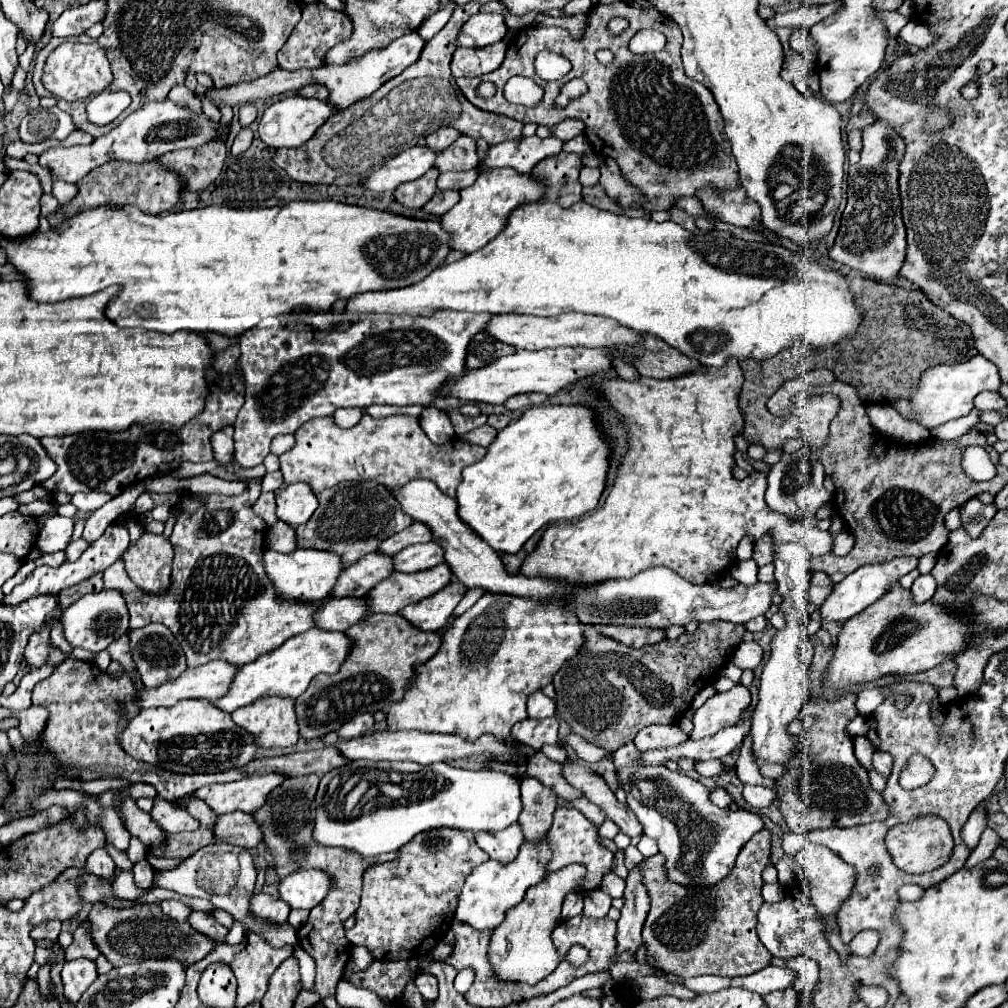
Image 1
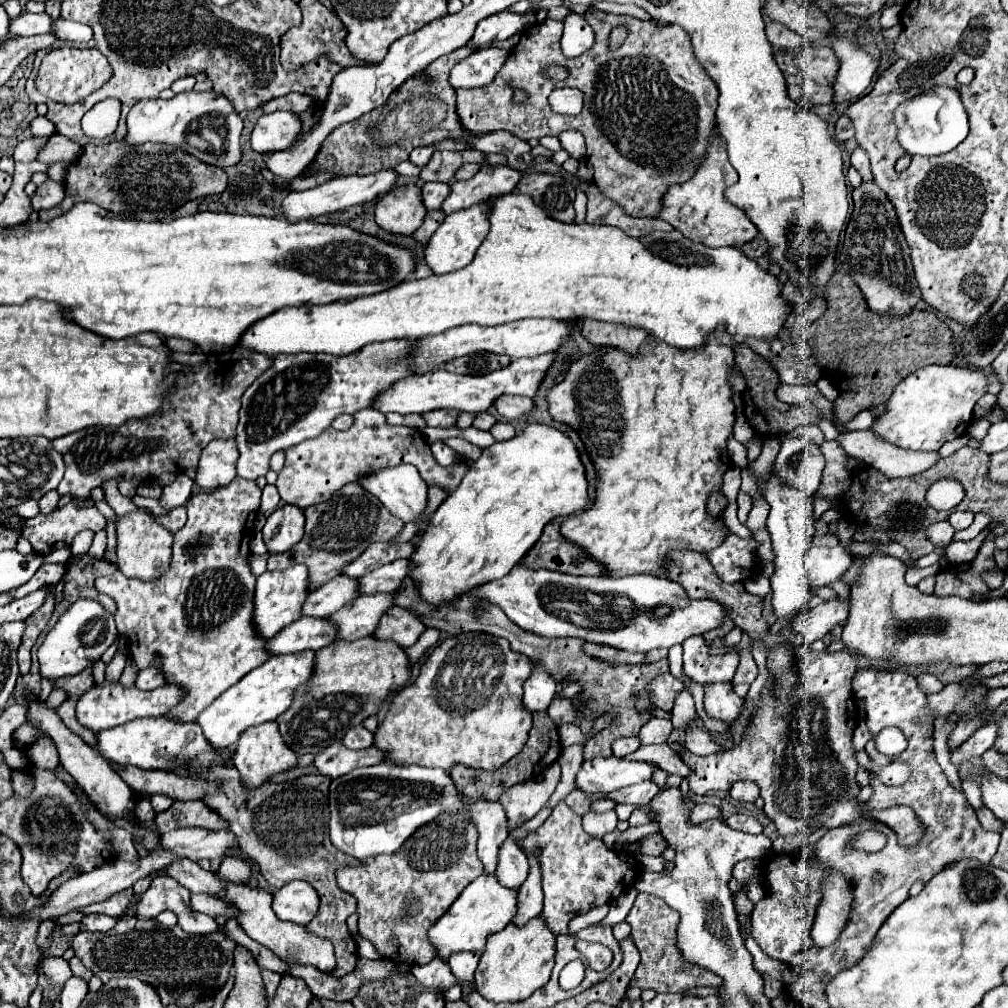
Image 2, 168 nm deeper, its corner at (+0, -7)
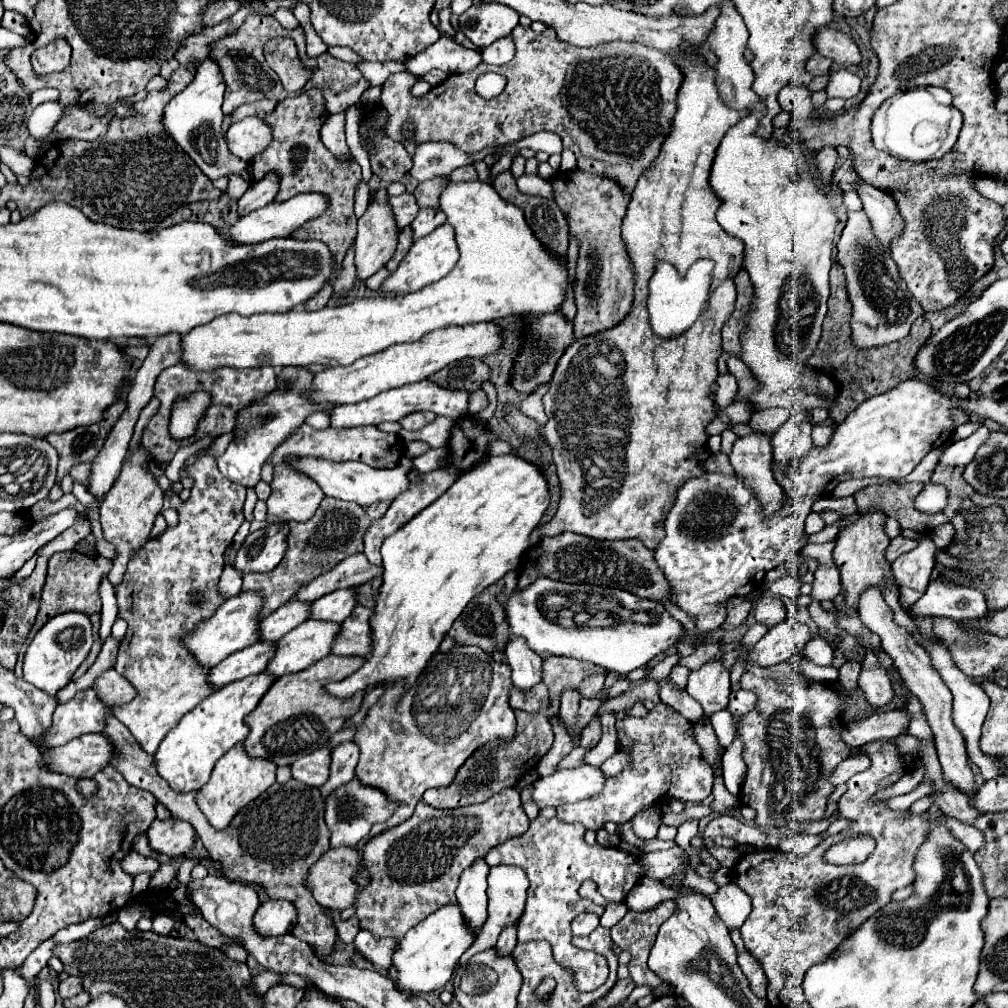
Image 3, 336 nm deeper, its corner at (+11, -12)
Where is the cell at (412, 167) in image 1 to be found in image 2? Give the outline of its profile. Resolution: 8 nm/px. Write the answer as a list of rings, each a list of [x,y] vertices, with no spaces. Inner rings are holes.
[[[383,169],[379,173],[373,175],[347,175],[347,177],[337,177],[333,181],[327,181],[315,189],[305,189],[305,191],[289,191],[289,195],[283,199],[281,209],[283,209],[283,217],[289,223],[299,223],[299,221],[307,221],[325,213],[333,213],[333,211],[345,211],[353,205],[365,205],[371,199],[377,199],[379,195],[385,195],[387,191],[391,191],[397,185],[399,175],[391,169]]]

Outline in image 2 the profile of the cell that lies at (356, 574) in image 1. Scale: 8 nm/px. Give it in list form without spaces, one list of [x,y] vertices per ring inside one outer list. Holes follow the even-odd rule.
[[[337,575],[331,583],[311,591],[303,603],[305,617],[329,617],[331,613],[339,611],[345,603],[355,599],[357,595],[357,579],[347,579],[345,575]]]

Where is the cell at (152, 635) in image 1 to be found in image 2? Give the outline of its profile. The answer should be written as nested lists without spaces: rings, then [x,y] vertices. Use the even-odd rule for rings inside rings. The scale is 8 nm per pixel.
[[[157,665],[139,671],[135,677],[135,687],[139,687],[141,691],[151,691],[151,689],[157,689],[161,685],[165,685],[165,677],[161,675]]]

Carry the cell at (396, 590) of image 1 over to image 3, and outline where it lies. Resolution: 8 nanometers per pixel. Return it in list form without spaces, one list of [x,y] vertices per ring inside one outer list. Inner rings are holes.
[[[306,620],[292,632],[278,640],[276,656],[270,660],[266,672],[284,676],[300,672],[332,652],[332,644],[340,632],[340,622]]]

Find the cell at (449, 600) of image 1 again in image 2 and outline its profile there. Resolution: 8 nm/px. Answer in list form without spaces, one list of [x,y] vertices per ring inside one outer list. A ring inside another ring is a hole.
[[[391,607],[379,621],[379,627],[375,627],[373,635],[375,639],[391,639],[399,647],[411,647],[423,631],[425,625],[421,625],[413,613],[401,607]]]

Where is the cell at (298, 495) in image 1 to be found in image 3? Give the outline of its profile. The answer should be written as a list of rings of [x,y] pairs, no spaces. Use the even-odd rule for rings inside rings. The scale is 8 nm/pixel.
[[[268,524],[266,528],[250,532],[246,542],[238,550],[234,566],[244,574],[270,572],[280,564],[288,550],[286,538],[288,524]]]

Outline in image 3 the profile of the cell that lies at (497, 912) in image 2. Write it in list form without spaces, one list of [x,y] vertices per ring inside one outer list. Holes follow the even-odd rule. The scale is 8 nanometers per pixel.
[[[458,902],[438,908],[434,914],[430,914],[420,924],[416,924],[410,932],[406,932],[404,940],[396,948],[392,956],[392,964],[398,968],[398,980],[396,980],[398,988],[414,994],[444,988],[460,956],[474,944],[474,940],[476,940],[476,932],[468,928],[468,922]]]

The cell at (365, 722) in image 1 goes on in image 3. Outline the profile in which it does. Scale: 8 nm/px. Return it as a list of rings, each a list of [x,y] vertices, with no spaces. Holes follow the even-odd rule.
[[[342,742],[338,746],[334,746],[332,750],[332,772],[328,778],[328,784],[324,784],[322,796],[332,794],[334,788],[338,788],[340,784],[346,784],[348,780],[354,778],[354,768],[358,764],[358,756],[360,756],[360,748],[352,742]]]

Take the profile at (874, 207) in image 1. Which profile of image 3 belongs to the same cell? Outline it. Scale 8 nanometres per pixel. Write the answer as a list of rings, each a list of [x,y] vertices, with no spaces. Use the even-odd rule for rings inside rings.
[[[864,210],[848,212],[848,222],[838,242],[838,264],[844,268],[848,300],[854,310],[850,320],[854,344],[860,348],[870,348],[904,338],[912,322],[922,316],[922,310],[900,278],[896,262],[874,236],[870,218]]]

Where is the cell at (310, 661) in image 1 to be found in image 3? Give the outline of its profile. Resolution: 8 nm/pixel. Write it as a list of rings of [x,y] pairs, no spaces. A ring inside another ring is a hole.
[[[266,672],[236,680],[232,684],[222,686],[196,708],[192,708],[162,740],[158,752],[154,754],[160,776],[168,780],[168,784],[180,792],[190,792],[202,788],[212,774],[216,762],[238,742],[242,742],[250,728],[244,718],[258,706],[268,688],[276,682],[276,676],[268,676]]]

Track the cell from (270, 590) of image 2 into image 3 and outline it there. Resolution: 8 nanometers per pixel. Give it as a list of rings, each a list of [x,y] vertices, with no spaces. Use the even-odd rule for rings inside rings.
[[[244,590],[238,596],[228,598],[210,620],[200,622],[196,626],[196,630],[184,640],[188,650],[200,660],[200,664],[204,664],[206,668],[214,668],[226,656],[242,650],[246,646],[252,646],[254,642],[260,640],[262,606],[264,606],[264,596],[260,596],[260,592],[252,592],[252,590]]]

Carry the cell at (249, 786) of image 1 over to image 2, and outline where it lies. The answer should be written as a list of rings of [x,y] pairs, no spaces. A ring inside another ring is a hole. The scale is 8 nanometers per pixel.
[[[175,801],[165,813],[157,813],[155,823],[159,833],[183,827],[199,827],[207,831],[227,829],[227,823],[215,811],[205,807],[203,801]]]

